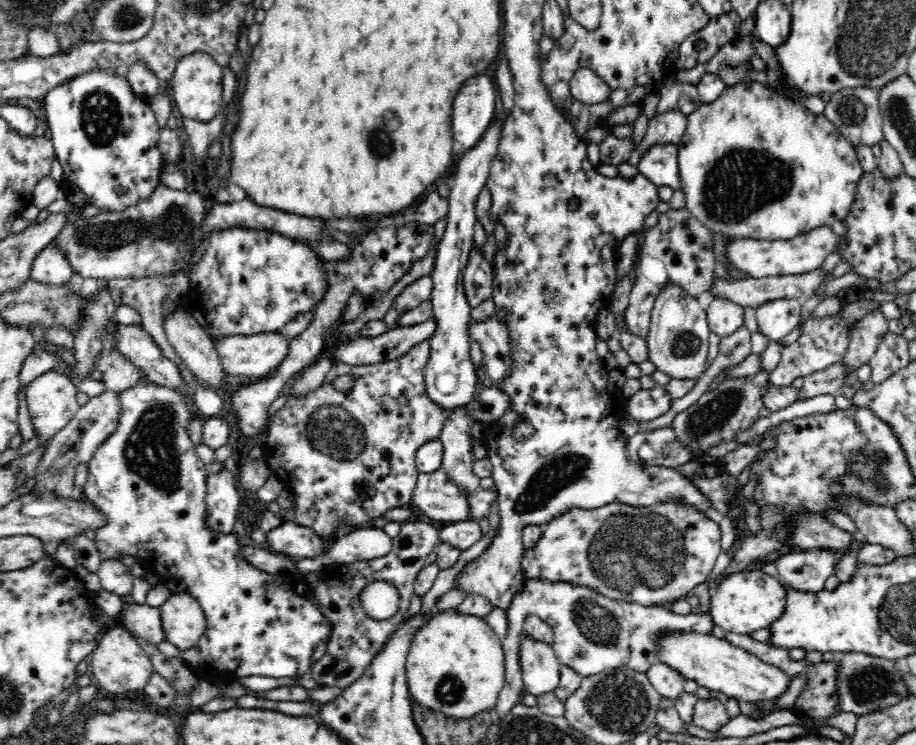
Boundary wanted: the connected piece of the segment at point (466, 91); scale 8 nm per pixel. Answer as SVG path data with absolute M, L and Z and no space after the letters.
M490 76L468 78L452 106L452 134L463 150L471 149L496 112L496 88Z

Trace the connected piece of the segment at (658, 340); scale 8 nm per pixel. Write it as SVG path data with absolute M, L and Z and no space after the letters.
M668 281L657 294L651 312L651 324L645 338L650 349L650 362L654 363L655 369L668 373L670 378L698 379L707 369L709 336L706 309L694 295L680 288L680 284Z

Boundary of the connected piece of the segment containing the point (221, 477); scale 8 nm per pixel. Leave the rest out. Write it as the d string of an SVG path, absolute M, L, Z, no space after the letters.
M231 465L225 466L207 474L205 480L206 523L222 536L231 536L240 508L237 479L232 473Z

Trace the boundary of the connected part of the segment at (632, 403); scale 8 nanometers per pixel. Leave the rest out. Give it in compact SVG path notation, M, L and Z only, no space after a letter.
M656 384L655 387L639 390L626 399L626 409L639 423L647 422L666 414L672 408L674 400L674 397L670 397L670 392Z

